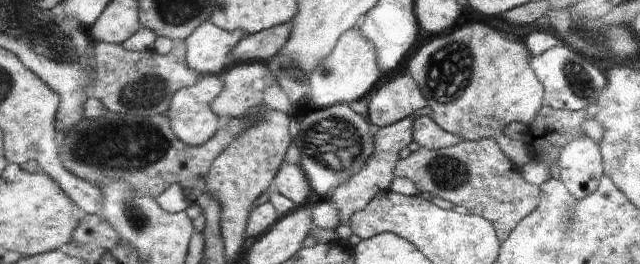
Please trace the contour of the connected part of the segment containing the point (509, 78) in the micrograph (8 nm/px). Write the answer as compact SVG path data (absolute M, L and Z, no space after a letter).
M482 22L454 27L449 35L432 38L427 45L421 47L408 62L408 74L414 78L423 91L431 107L432 120L441 129L457 134L461 139L477 141L493 138L508 157L522 167L533 160L532 149L523 142L510 140L503 135L503 128L511 121L534 123L533 119L540 113L543 103L543 87L539 83L532 65L529 65L529 50L524 42L509 39L497 29Z

